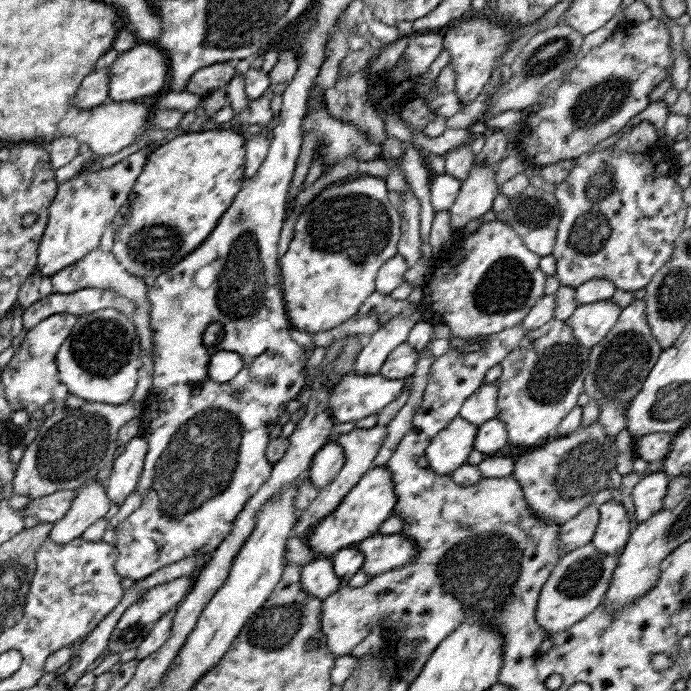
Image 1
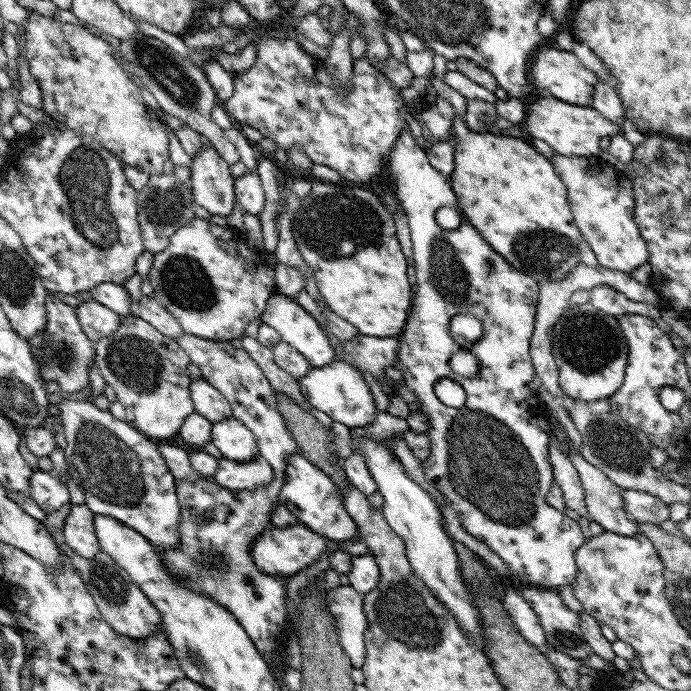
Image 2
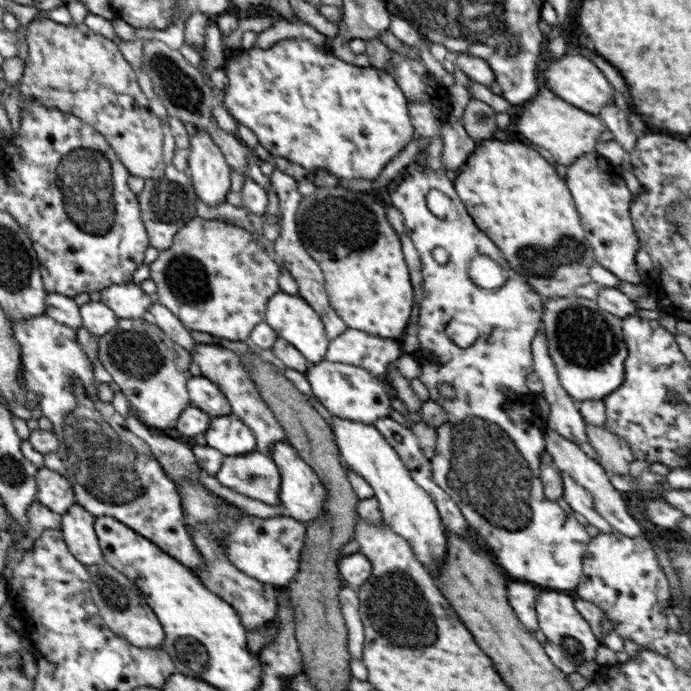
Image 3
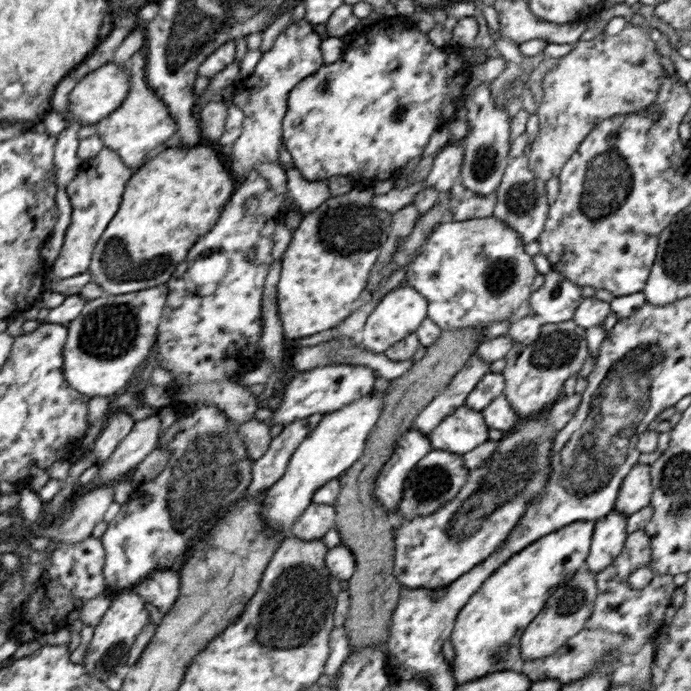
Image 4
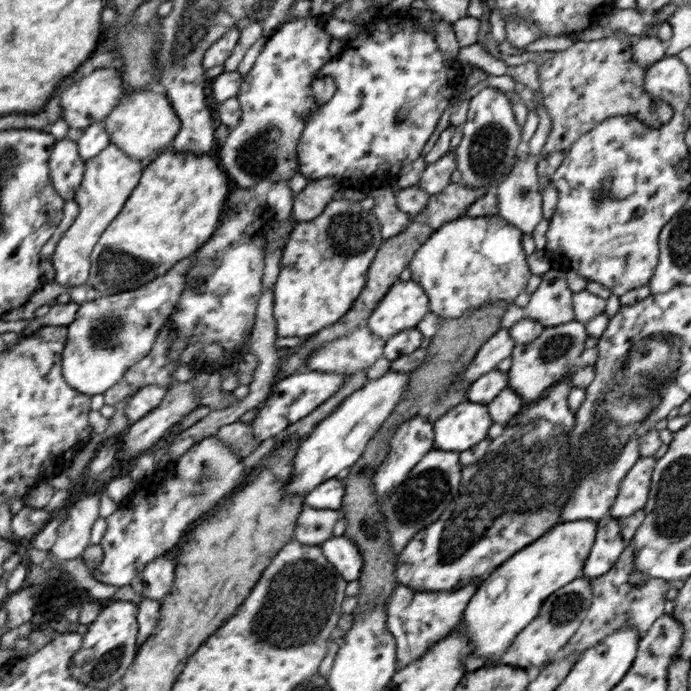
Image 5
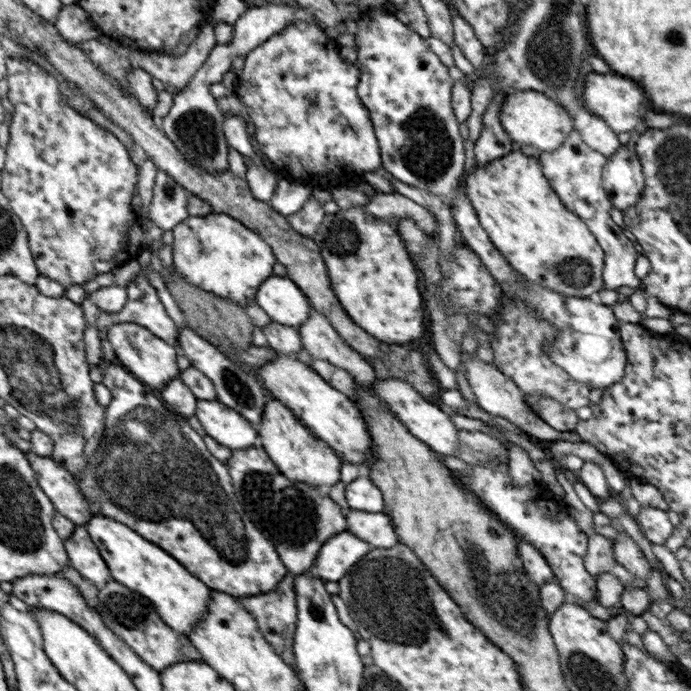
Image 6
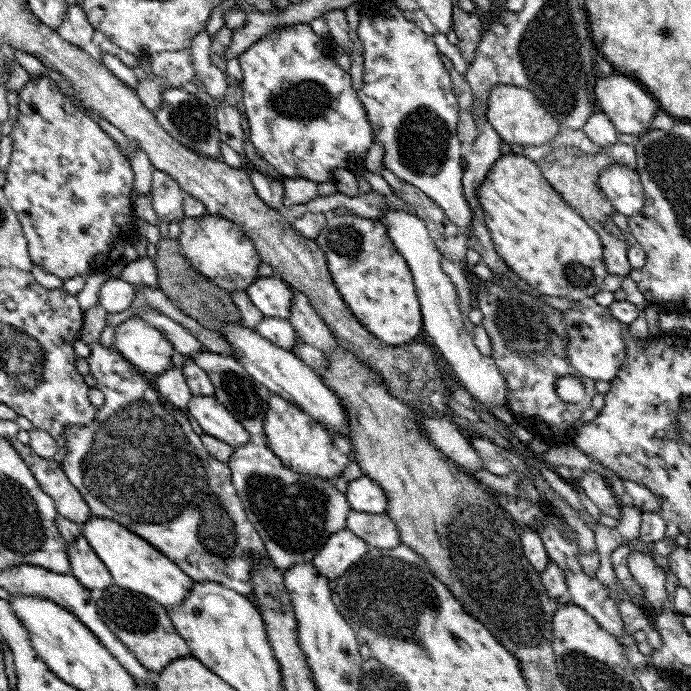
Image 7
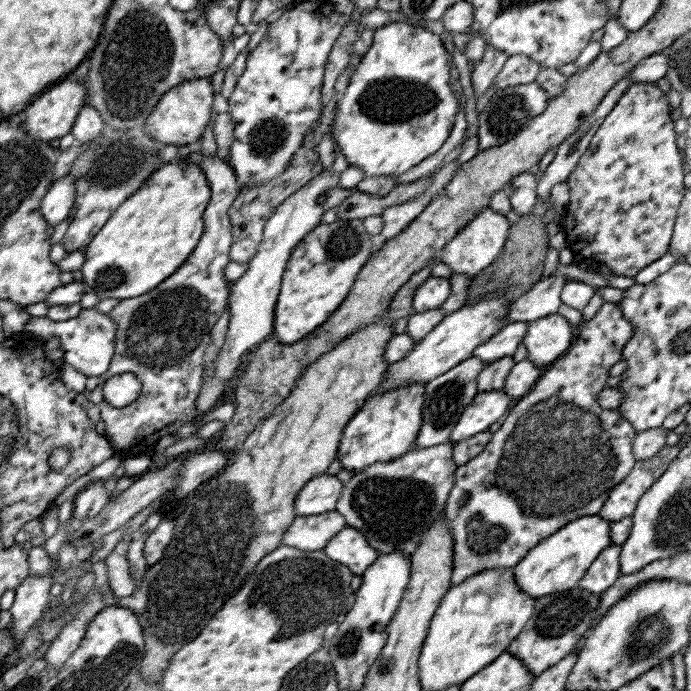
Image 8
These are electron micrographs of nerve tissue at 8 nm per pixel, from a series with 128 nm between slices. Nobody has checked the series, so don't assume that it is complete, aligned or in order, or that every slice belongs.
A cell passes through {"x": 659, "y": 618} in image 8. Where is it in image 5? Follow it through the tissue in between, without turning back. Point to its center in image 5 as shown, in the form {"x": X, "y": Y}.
{"x": 598, "y": 669}

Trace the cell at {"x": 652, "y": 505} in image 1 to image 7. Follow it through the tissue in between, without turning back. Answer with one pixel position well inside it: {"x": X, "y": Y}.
{"x": 52, "y": 480}

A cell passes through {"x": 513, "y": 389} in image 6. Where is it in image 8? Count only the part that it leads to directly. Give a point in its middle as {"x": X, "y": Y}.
{"x": 251, "y": 301}

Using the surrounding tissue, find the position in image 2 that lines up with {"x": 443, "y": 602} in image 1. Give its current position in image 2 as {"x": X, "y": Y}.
{"x": 247, "y": 602}

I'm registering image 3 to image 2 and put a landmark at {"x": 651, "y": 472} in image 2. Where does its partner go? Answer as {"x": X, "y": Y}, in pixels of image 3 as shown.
{"x": 651, "y": 472}

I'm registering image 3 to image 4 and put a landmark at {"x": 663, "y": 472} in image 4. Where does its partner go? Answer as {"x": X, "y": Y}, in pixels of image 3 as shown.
{"x": 27, "y": 472}

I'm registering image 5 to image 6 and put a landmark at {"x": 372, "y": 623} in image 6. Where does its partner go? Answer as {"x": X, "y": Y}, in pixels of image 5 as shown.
{"x": 318, "y": 623}

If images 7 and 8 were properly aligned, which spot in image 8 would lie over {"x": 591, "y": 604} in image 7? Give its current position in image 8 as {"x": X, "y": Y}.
{"x": 99, "y": 604}

